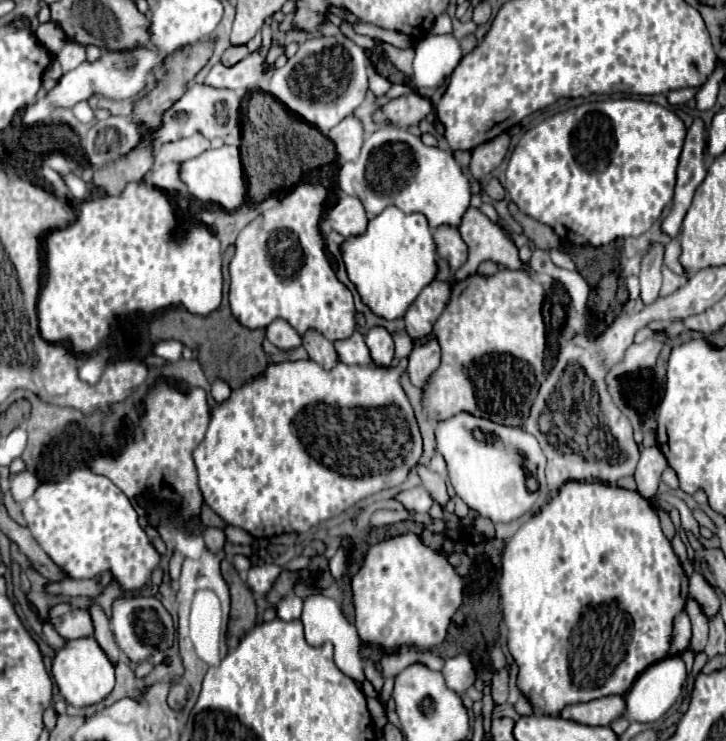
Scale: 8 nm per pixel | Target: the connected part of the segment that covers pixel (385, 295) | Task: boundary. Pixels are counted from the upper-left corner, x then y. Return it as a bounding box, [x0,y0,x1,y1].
[343,207,437,319]

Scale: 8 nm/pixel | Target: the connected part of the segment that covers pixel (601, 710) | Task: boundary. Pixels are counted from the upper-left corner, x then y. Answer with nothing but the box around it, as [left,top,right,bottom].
[559,697,625,725]

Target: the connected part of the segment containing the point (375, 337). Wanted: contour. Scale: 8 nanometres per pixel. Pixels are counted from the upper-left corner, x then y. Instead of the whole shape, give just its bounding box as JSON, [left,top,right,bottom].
[365,327,395,367]

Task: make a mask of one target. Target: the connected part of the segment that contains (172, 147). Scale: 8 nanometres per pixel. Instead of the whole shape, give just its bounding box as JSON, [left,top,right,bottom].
[157,133,209,163]

